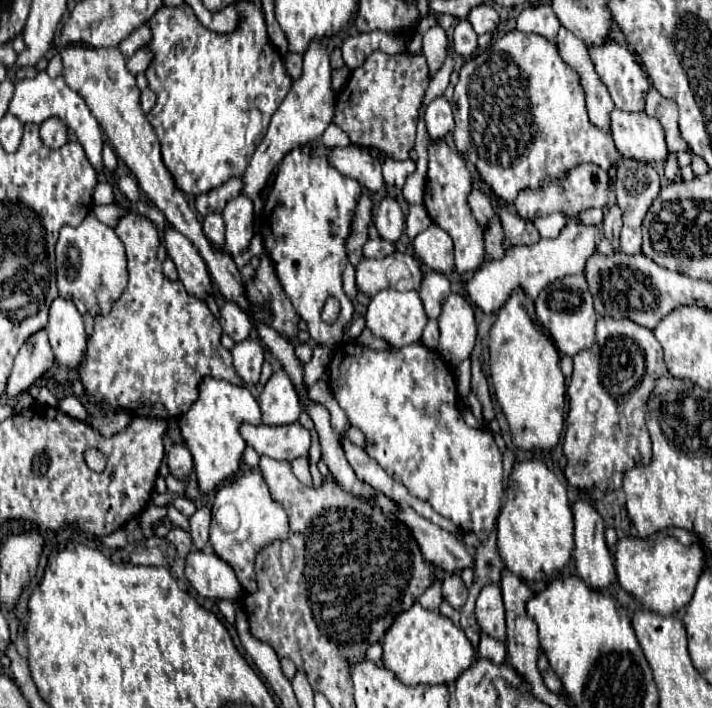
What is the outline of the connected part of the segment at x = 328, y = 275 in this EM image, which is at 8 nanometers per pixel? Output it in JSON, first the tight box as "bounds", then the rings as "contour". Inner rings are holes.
{"bounds":[261,148,363,348],"contour":[[[295,148],[287,154],[287,158],[283,158],[281,170],[279,170],[275,184],[273,184],[273,190],[271,190],[271,196],[267,198],[265,208],[263,208],[263,228],[261,228],[263,234],[261,236],[263,236],[265,252],[273,262],[275,274],[277,274],[285,294],[293,302],[297,314],[309,324],[311,338],[317,344],[323,344],[329,348],[337,348],[341,344],[343,328],[351,322],[351,318],[355,314],[353,302],[343,292],[341,274],[347,266],[345,240],[351,234],[355,206],[357,206],[357,198],[361,196],[361,192],[363,192],[363,188],[359,186],[357,180],[345,178],[343,174],[337,174],[337,170],[333,170],[325,162],[325,158],[321,158],[321,154],[317,154],[317,158],[309,158],[309,154],[305,154],[305,150]],[[329,296],[335,296],[339,300],[341,312],[333,324],[323,324],[321,310],[323,310],[323,304]]]}

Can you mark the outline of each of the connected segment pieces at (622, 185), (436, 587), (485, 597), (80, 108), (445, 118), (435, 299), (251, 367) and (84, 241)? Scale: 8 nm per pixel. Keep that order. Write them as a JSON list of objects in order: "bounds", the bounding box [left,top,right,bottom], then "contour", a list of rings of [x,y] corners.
[{"bounds":[615,160,661,254],"contour":[[[621,160],[617,168],[617,178],[615,178],[615,192],[617,192],[617,206],[621,208],[623,214],[623,230],[621,230],[621,252],[625,254],[639,254],[641,252],[641,222],[643,216],[647,214],[649,206],[653,200],[659,196],[661,184],[659,184],[659,174],[657,170],[639,160]]]},{"bounds":[419,578,443,610],"contour":[[[435,578],[433,584],[425,590],[425,594],[419,598],[419,604],[425,606],[427,610],[437,610],[441,602],[443,602],[443,596],[441,596],[441,578]]]},{"bounds":[475,584,505,640],"contour":[[[487,584],[479,596],[477,596],[477,608],[475,608],[477,624],[485,634],[489,634],[495,640],[505,640],[503,632],[503,596],[501,588],[497,584]]]},{"bounds":[9,72,103,172],"contour":[[[41,72],[37,78],[25,78],[25,80],[19,80],[15,82],[15,92],[13,92],[13,98],[9,102],[9,112],[13,116],[17,116],[23,124],[25,122],[35,122],[35,124],[41,124],[45,118],[49,116],[59,116],[65,124],[67,124],[67,130],[69,130],[69,140],[75,140],[83,146],[85,150],[85,156],[89,158],[91,166],[97,170],[97,172],[103,172],[103,160],[101,160],[101,150],[103,150],[103,136],[101,136],[101,128],[95,120],[95,116],[91,114],[91,110],[87,108],[85,100],[75,92],[71,90],[65,80],[61,76],[57,78],[49,78],[47,72]]]},{"bounds":[425,96,453,144],"contour":[[[441,96],[437,100],[433,100],[427,108],[425,108],[425,126],[429,132],[429,142],[435,144],[439,140],[443,140],[451,130],[453,130],[453,112],[449,102]]]},{"bounds":[419,270,451,318],"contour":[[[433,270],[423,274],[419,296],[423,300],[423,306],[429,318],[439,318],[441,306],[449,294],[451,294],[451,282],[445,274],[433,272]]]},{"bounds":[233,338,263,386],"contour":[[[247,338],[245,342],[239,342],[233,350],[233,366],[237,376],[255,386],[259,382],[259,374],[261,374],[261,364],[263,364],[263,346],[259,344],[259,340],[251,340]]]},{"bounds":[57,214,127,314],"contour":[[[89,214],[79,226],[63,226],[57,240],[57,286],[59,296],[73,300],[81,314],[107,314],[127,286],[125,246],[111,226]]]}]

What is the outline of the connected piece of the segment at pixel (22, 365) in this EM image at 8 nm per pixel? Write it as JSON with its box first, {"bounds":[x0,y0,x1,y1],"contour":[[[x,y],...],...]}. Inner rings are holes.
{"bounds":[7,330,53,396],"contour":[[[37,330],[15,356],[15,366],[7,382],[7,394],[17,396],[27,390],[37,378],[41,378],[53,366],[53,350],[49,346],[47,330]]]}

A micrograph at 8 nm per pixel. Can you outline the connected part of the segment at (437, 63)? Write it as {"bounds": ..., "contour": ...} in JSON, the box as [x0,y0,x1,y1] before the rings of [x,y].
{"bounds":[423,24,449,74],"contour":[[[439,24],[431,26],[425,32],[425,36],[423,36],[423,54],[427,56],[431,74],[435,74],[441,68],[441,64],[443,64],[443,60],[447,56],[447,44],[449,44],[447,32]]]}

